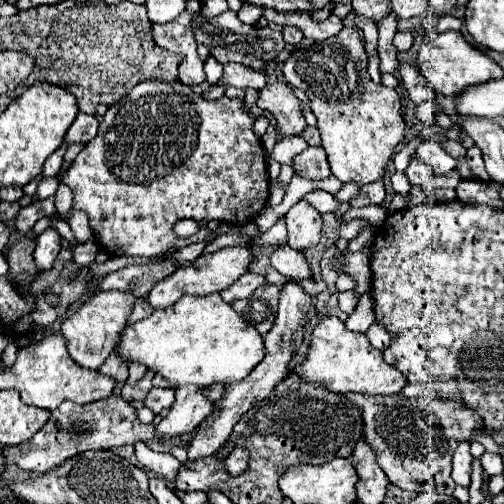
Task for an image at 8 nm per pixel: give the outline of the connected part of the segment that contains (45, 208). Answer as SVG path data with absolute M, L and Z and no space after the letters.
M54 197L47 198L47 200L37 200L37 202L33 202L33 204L19 210L19 214L15 216L15 232L19 236L25 236L39 218L51 216L55 213Z

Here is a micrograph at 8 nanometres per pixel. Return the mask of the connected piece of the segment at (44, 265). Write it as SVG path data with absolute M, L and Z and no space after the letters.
M47 228L45 232L41 232L37 238L35 238L35 250L33 250L33 260L35 260L35 266L39 270L49 270L57 252L61 250L59 246L59 234L57 230L53 228Z

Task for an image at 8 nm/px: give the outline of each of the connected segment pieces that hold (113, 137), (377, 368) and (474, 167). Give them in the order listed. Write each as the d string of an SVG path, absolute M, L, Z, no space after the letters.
M145 80L141 84L137 84L129 94L125 94L119 102L115 102L113 106L107 108L103 122L99 124L99 132L97 136L77 154L77 158L73 160L71 168L65 172L63 182L73 190L73 208L75 210L83 210L89 216L89 226L97 238L97 244L101 250L105 250L107 254L113 256L145 256L145 258L157 258L163 256L167 250L171 248L179 248L179 246L189 246L193 242L203 242L207 236L211 236L209 228L201 228L195 236L189 238L177 238L173 234L175 223L181 218L195 218L203 224L207 224L209 220L219 220L231 226L239 226L245 224L249 220L253 220L265 206L267 206L267 198L269 198L269 164L267 164L267 154L265 148L261 144L259 138L255 138L253 132L253 118L245 112L243 102L239 98L219 98L219 100L205 100L203 96L195 94L189 86L179 84L177 82L157 82L157 80Z
M327 316L315 326L309 350L293 372L305 382L323 384L329 392L337 394L359 392L367 396L391 396L399 394L407 384L407 380L383 360L381 350L371 346L365 334L349 332L337 316Z
M471 148L471 156L473 156L473 158L469 158L467 162L469 162L469 168L471 168L473 176L475 176L475 178L481 178L481 180L489 180L489 174L487 174L485 164L483 164L483 160L481 160L479 148Z

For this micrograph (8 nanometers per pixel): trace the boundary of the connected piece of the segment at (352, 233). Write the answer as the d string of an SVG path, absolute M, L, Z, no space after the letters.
M351 220L351 222L339 224L339 226L337 226L337 234L339 234L339 238L353 240L353 238L359 234L359 230L361 230L361 228L365 228L365 226L369 226L369 224L367 224L367 222L363 222L363 220Z

